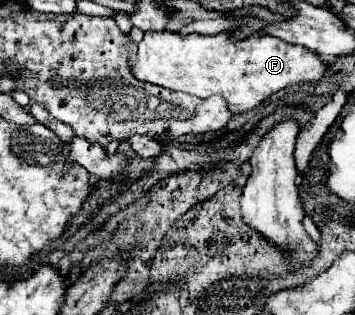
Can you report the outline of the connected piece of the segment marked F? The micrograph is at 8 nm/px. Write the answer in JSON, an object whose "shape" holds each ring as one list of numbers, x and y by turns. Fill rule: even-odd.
{"shape":[[146,33,138,43,138,59,132,63,132,73,138,81,200,99,222,95,232,113,246,113,290,85,318,83,326,69,326,63,310,49,290,45,266,33,254,33,244,41,232,41,228,33,184,37,178,33]]}

